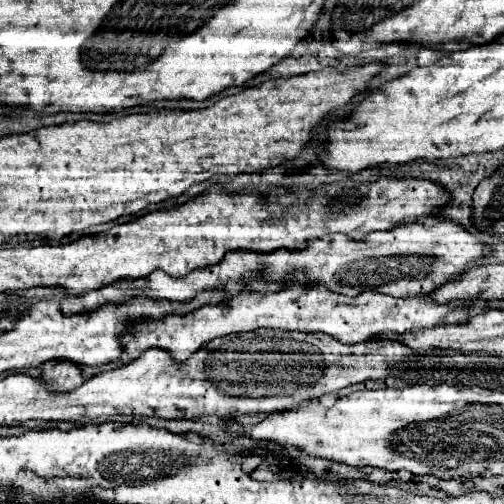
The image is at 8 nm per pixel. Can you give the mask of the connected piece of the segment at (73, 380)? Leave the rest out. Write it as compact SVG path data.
M45 362L41 366L41 382L51 392L71 392L83 384L81 370L71 362Z

